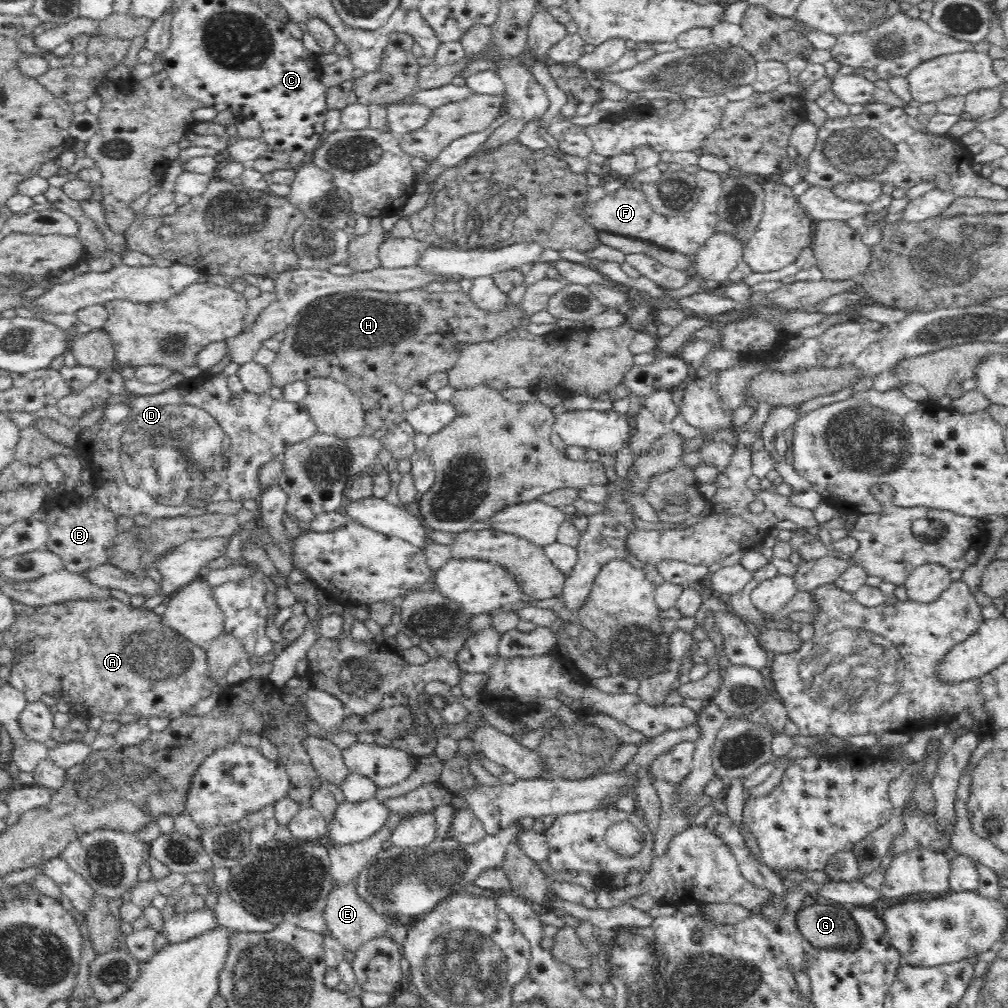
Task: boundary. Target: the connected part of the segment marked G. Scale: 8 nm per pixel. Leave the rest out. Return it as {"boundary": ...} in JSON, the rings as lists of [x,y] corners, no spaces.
{"boundary":[[[839,904],[806,906],[796,916],[800,933],[819,949],[860,949],[863,933],[849,907]]]}

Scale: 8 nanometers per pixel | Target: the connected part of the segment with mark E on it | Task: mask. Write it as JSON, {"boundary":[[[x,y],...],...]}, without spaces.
{"boundary":[[[356,880],[333,885],[326,897],[324,918],[329,928],[328,932],[333,934],[345,950],[352,952],[358,950],[366,940],[387,934],[387,928],[391,923],[356,891]]]}

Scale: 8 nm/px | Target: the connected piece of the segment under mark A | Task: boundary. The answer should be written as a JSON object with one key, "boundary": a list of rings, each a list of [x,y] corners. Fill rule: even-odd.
{"boundary":[[[112,595],[103,599],[92,597],[68,599],[59,603],[37,606],[34,612],[16,613],[13,623],[1,634],[13,651],[22,643],[28,643],[33,652],[23,656],[12,666],[9,684],[24,692],[27,702],[40,701],[43,694],[54,696],[70,705],[70,722],[63,729],[58,743],[82,741],[88,732],[91,718],[105,713],[134,715],[145,721],[152,716],[166,716],[168,719],[183,719],[184,711],[192,708],[202,698],[215,691],[208,677],[208,658],[204,647],[190,642],[178,631],[164,625],[162,615],[144,605],[134,608]]]}

